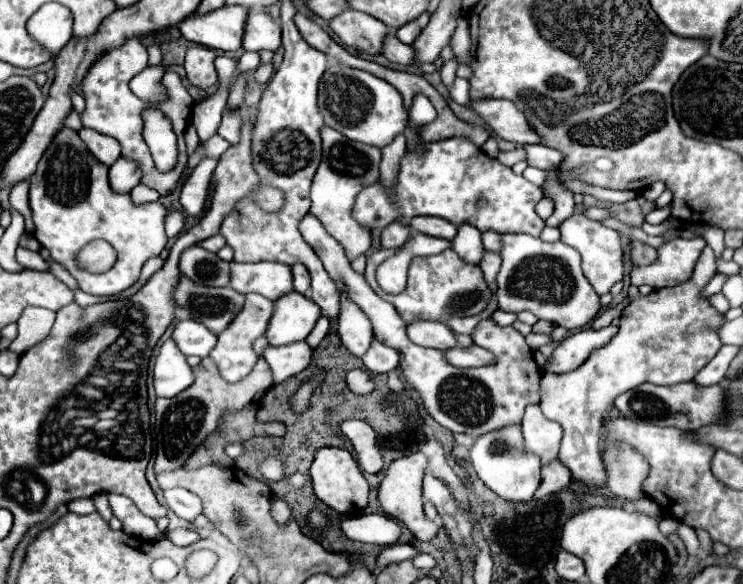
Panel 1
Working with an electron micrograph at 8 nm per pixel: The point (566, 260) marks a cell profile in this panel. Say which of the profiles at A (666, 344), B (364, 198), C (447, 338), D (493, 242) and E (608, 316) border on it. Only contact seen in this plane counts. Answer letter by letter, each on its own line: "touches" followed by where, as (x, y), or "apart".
A: apart
B: touches (522, 233)
C: apart
D: touches (501, 244)
E: touches (595, 317)

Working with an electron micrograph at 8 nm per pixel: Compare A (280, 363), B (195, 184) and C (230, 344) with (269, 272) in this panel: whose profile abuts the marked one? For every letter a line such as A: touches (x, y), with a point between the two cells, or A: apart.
A: apart
B: apart
C: touches (261, 295)

